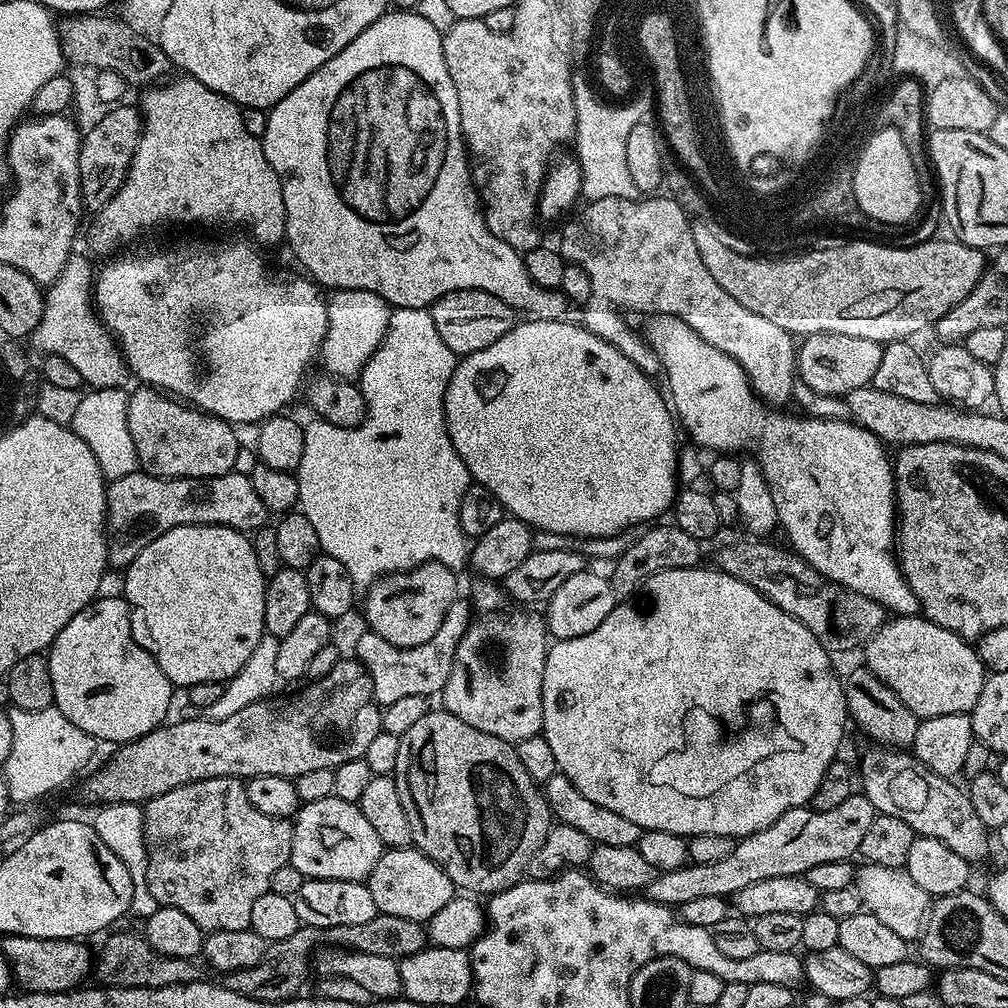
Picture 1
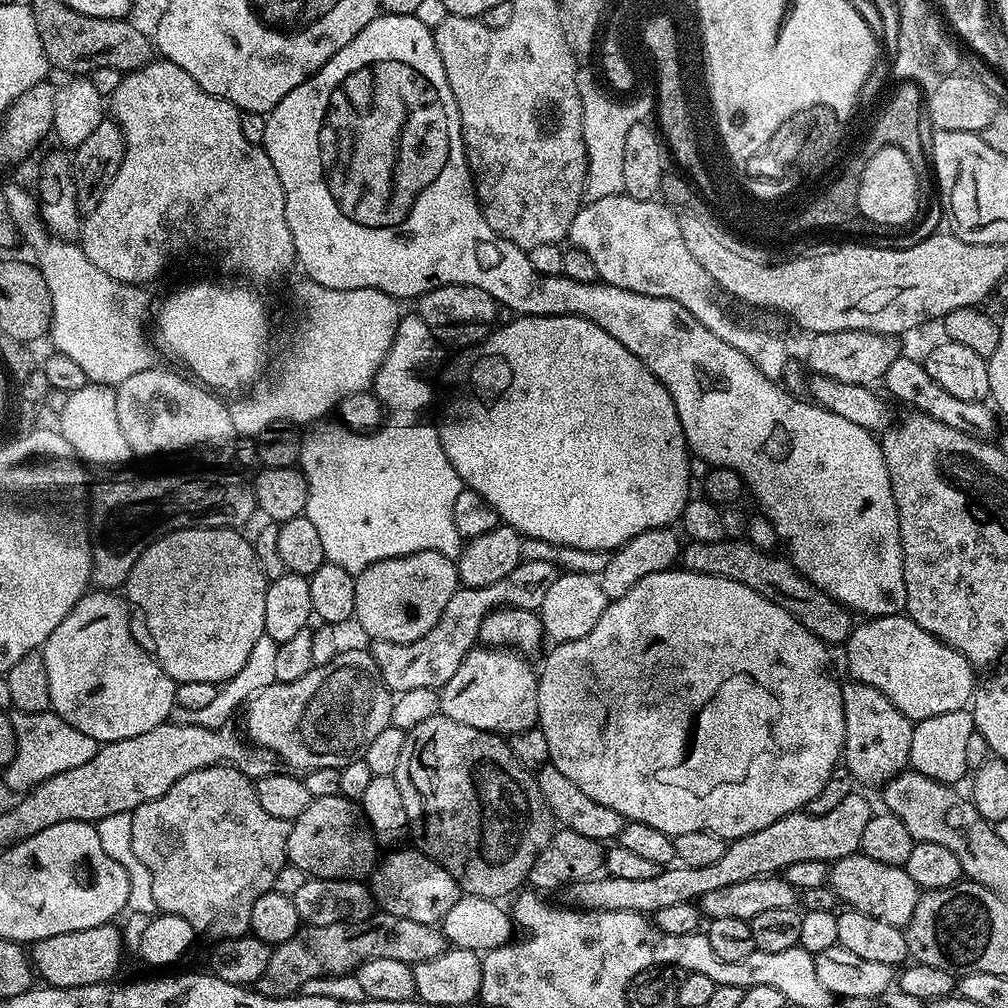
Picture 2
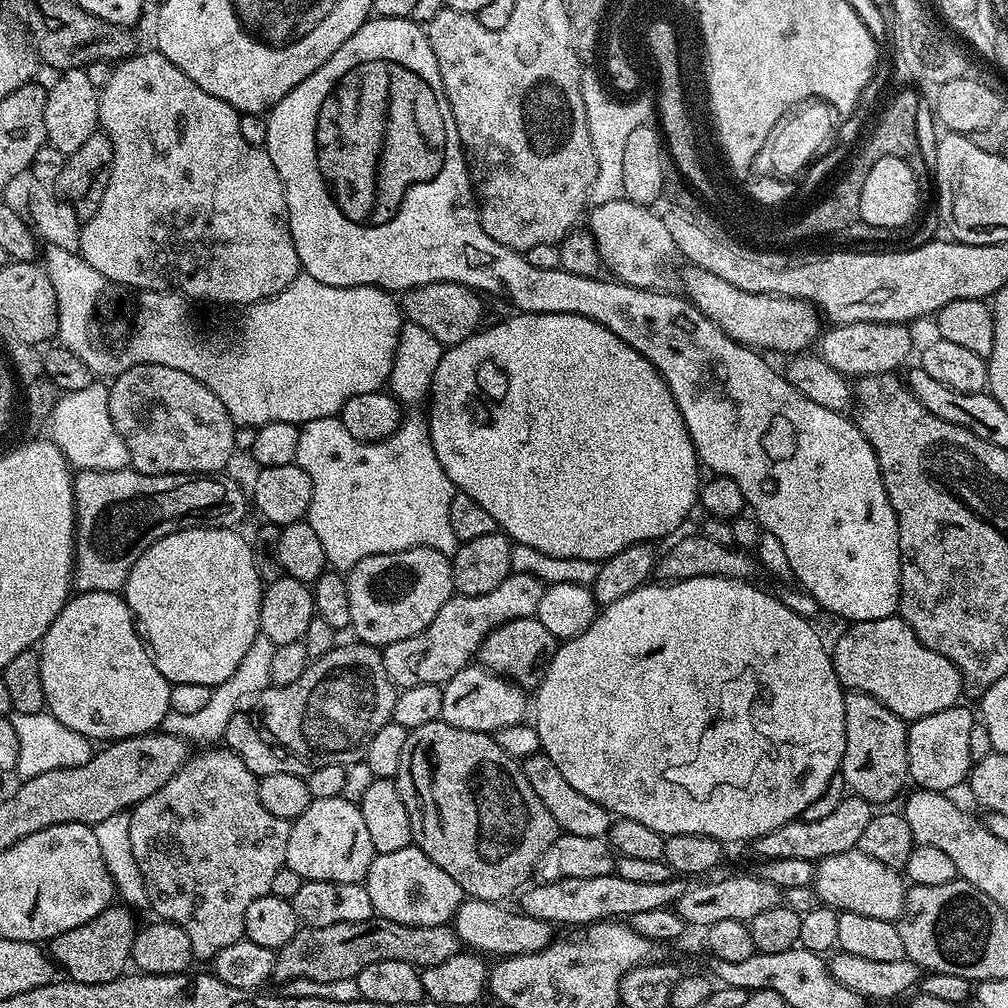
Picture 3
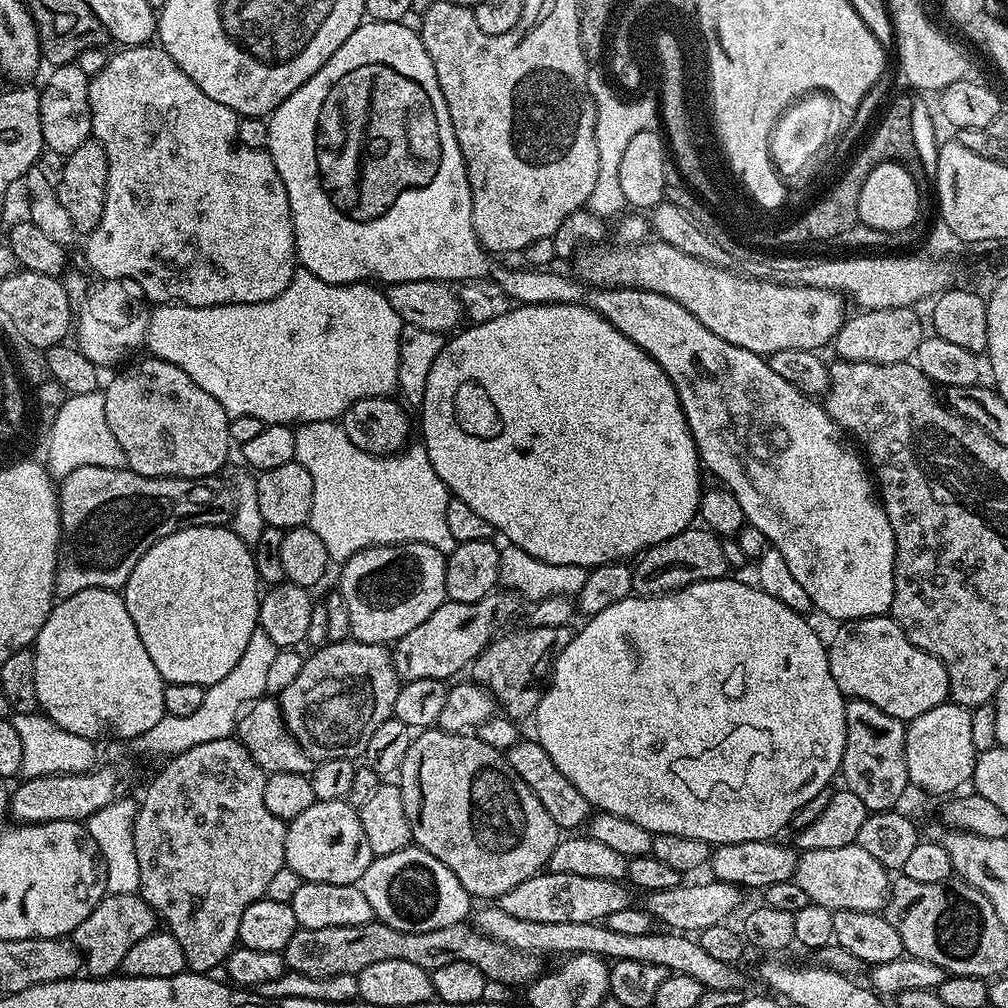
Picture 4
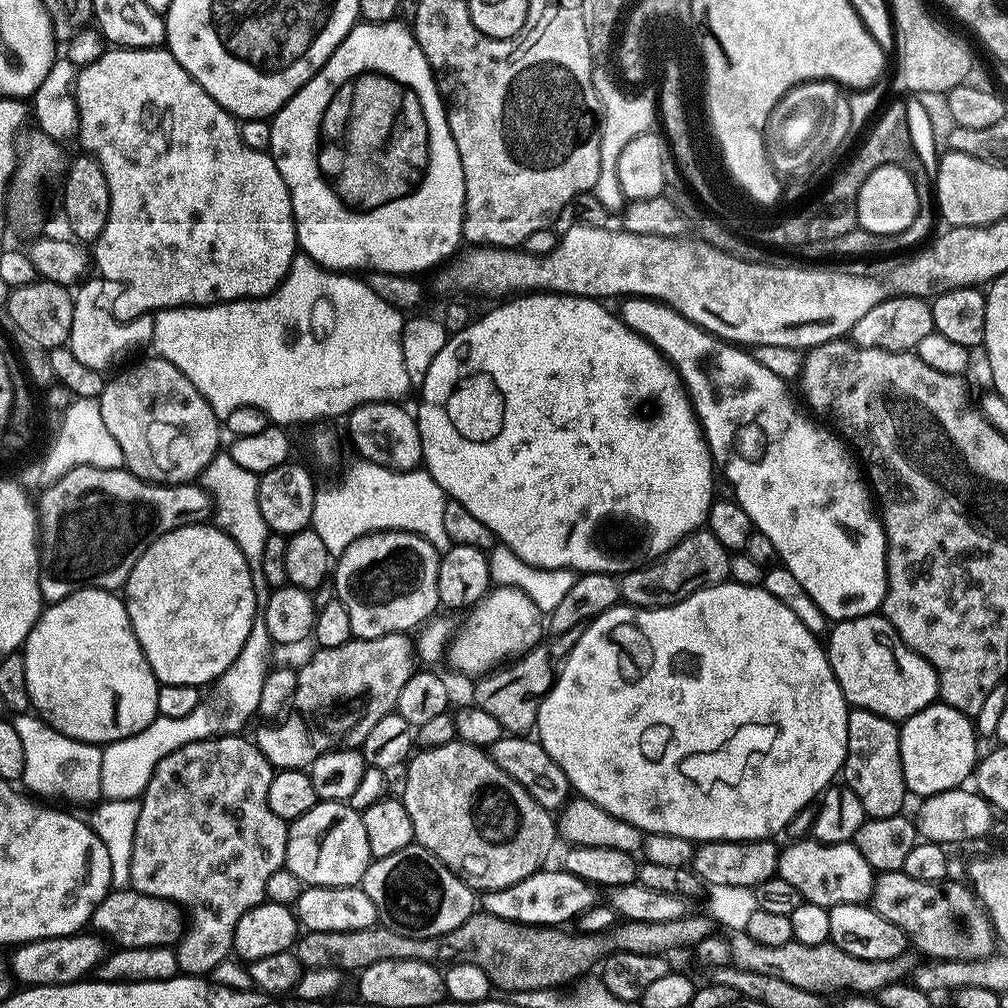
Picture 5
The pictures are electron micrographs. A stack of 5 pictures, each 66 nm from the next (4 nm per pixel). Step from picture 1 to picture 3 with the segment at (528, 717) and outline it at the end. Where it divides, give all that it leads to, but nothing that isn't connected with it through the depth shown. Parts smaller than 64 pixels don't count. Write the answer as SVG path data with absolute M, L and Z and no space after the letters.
M469 666L458 670L458 674L454 674L454 678L443 685L443 690L440 719L450 726L495 734L502 730L502 726L514 726L525 719L525 689L483 666Z

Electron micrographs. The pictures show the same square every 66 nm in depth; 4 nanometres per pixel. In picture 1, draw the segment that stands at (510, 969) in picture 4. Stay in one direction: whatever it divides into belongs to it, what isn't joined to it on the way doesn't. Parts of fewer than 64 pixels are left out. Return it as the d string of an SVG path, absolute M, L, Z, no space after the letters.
M383 914L370 918L370 922L361 922L358 926L334 926L333 928L301 926L294 934L290 934L290 938L271 941L266 954L262 954L262 962L258 962L258 966L250 966L250 970L234 970L227 973L222 983L224 987L234 990L234 994L242 994L246 998L274 1002L279 1005L280 1001L291 1000L299 993L296 991L303 986L304 979L308 976L308 968L310 972L314 953L324 946L319 944L339 946L362 954L382 954L382 958L399 962L404 956L418 954L418 950L426 946L426 928L419 920L407 920Z

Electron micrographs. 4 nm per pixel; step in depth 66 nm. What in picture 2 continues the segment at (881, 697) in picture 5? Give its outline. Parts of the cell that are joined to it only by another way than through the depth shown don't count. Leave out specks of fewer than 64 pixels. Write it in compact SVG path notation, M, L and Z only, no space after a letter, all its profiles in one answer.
M906 614L874 616L860 623L853 627L842 648L851 679L882 690L882 694L914 722L969 707L978 679L962 653L934 638L934 634L926 634L926 630Z

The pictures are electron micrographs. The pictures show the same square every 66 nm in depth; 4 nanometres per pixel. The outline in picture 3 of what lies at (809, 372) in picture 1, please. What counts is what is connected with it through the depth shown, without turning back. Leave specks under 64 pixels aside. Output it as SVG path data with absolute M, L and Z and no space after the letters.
M854 322L853 324L837 324L829 327L819 337L818 354L834 370L838 370L842 375L849 378L863 378L866 376L882 376L895 373L896 368L903 369L909 363L908 355L912 352L912 332L908 324L887 324L886 322Z

